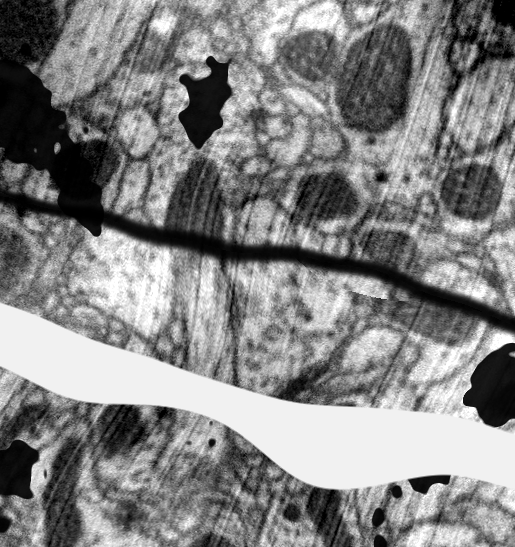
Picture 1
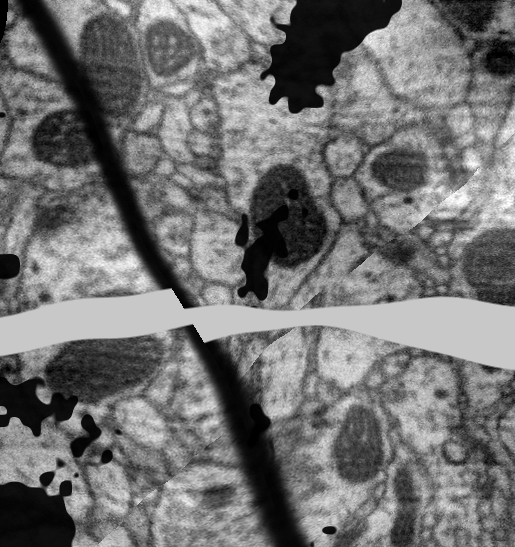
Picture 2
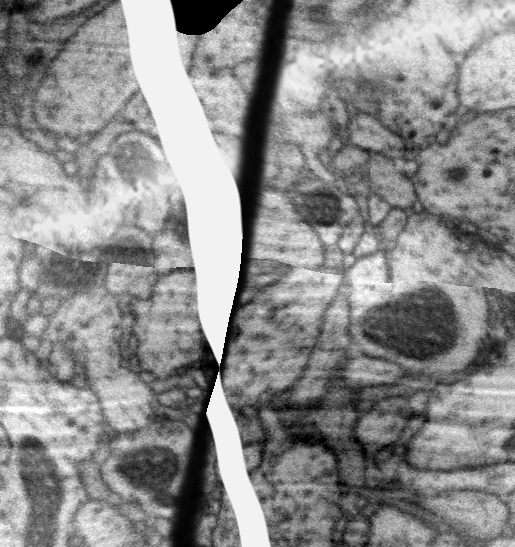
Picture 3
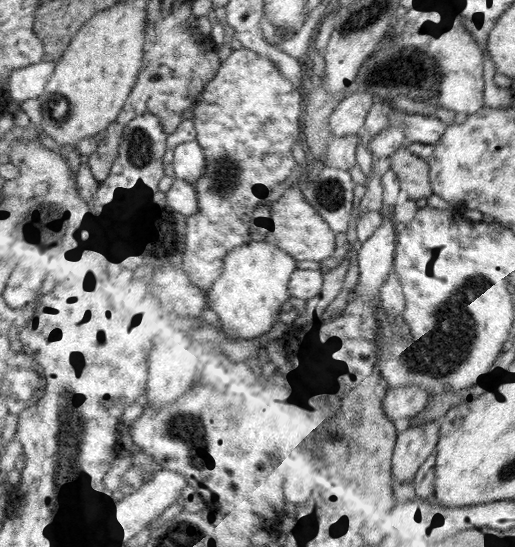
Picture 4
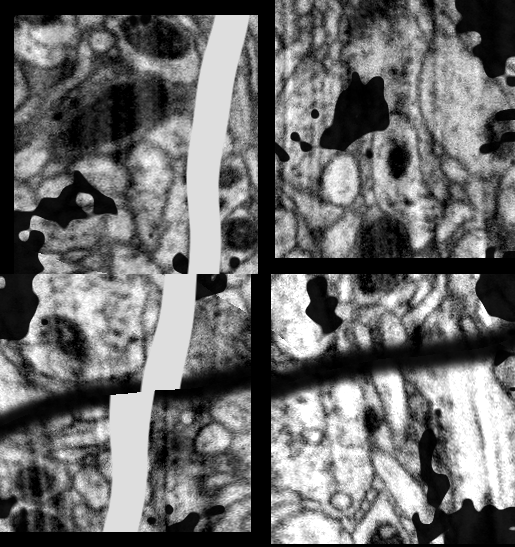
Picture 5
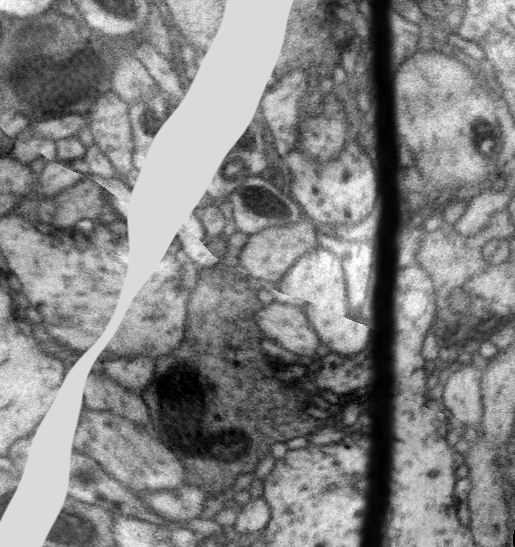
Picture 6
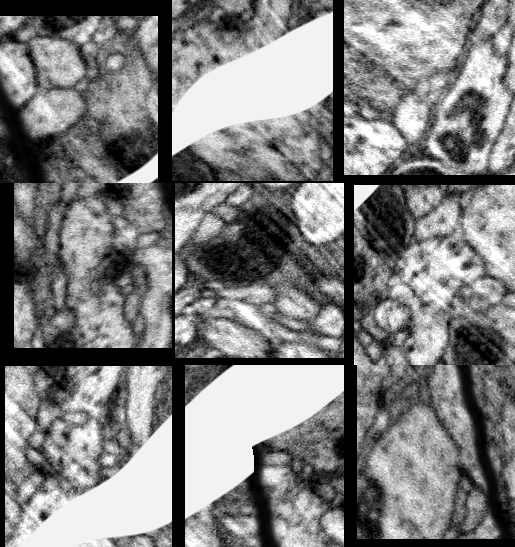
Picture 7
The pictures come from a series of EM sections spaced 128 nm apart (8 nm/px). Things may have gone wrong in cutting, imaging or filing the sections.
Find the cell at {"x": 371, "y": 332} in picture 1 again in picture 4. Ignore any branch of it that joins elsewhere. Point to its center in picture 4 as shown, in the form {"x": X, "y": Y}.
{"x": 410, "y": 401}

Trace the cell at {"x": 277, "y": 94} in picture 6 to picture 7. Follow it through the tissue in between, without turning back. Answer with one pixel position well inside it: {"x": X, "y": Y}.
{"x": 410, "y": 120}

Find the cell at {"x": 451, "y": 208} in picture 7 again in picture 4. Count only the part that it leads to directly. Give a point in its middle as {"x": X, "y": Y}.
{"x": 410, "y": 451}

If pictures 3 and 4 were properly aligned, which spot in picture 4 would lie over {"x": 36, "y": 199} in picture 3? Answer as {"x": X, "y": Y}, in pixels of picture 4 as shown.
{"x": 52, "y": 189}

